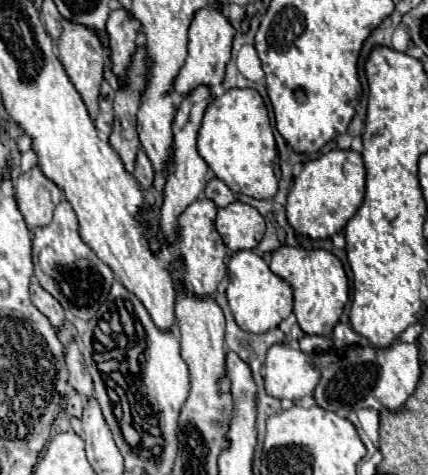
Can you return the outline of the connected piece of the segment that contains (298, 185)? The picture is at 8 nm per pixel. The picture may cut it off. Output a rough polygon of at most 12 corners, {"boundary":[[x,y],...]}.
{"boundary":[[352,150],[306,162],[286,204],[312,240],[342,232],[364,200]]}

